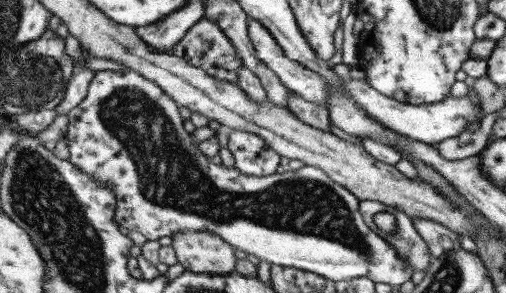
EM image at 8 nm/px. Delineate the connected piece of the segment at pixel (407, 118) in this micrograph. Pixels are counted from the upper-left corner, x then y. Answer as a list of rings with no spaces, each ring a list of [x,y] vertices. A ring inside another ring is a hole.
[[[346,79],[345,84],[343,84],[343,89],[353,95],[355,101],[357,101],[365,111],[369,111],[373,119],[381,121],[383,125],[387,125],[387,128],[396,133],[430,145],[435,145],[441,142],[441,140],[445,140],[445,138],[459,135],[459,133],[463,131],[463,127],[469,123],[471,117],[477,115],[477,117],[481,118],[481,116],[483,116],[481,102],[473,104],[468,95],[455,98],[448,94],[445,100],[441,102],[436,102],[431,105],[415,106],[397,102],[397,100],[393,98],[387,98],[387,96],[381,94],[381,92],[375,90],[373,86],[370,86],[365,79]]]

